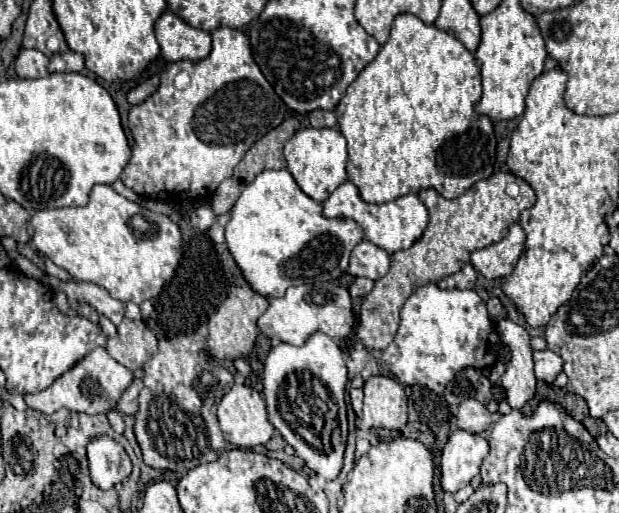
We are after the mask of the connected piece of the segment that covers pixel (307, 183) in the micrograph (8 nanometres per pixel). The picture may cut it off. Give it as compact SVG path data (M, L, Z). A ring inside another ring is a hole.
M303 128L285 144L287 170L293 174L299 188L317 202L323 202L331 192L347 180L347 142L339 128Z

